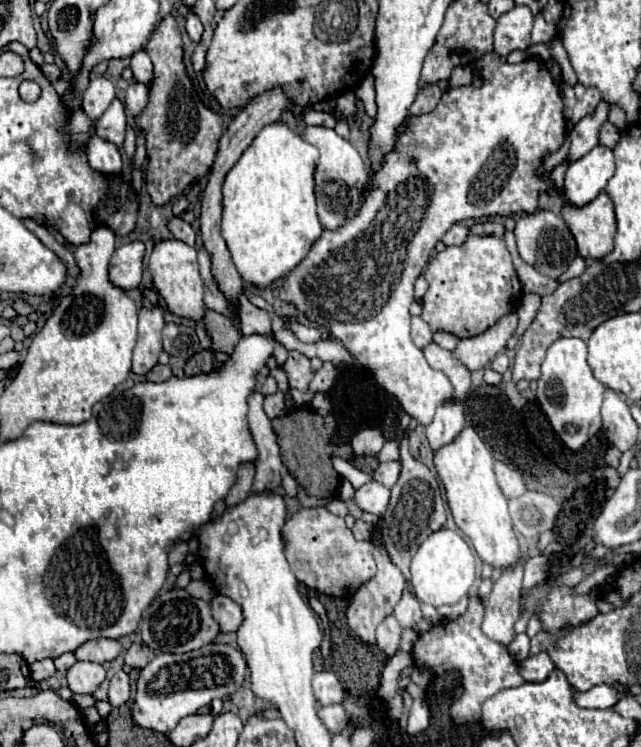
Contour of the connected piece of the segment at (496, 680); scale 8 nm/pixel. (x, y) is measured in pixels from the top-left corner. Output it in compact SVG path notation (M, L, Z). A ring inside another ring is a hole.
M470 597L468 611L460 615L454 621L444 621L434 625L430 631L420 633L418 641L414 643L412 655L416 661L416 667L426 669L434 675L440 675L444 671L458 671L462 681L462 695L454 701L450 701L450 717L454 725L464 725L464 723L480 723L482 719L482 703L496 695L502 689L508 687L518 687L524 683L522 675L518 673L518 663L516 659L508 653L504 645L498 641L488 639L480 625L484 617L484 607L478 601L478 597Z

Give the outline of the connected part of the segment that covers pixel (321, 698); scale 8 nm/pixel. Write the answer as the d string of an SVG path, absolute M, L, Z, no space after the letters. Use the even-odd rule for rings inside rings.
M320 671L320 673L314 673L312 689L314 689L314 697L316 697L316 701L318 701L320 705L342 703L344 689L342 689L338 677L336 677L332 671Z

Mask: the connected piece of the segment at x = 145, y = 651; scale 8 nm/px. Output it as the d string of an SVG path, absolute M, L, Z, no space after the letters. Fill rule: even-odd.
M134 643L134 645L126 651L126 665L134 667L134 669L142 669L142 667L148 665L148 661L150 661L152 657L154 657L154 653L152 653L148 647Z

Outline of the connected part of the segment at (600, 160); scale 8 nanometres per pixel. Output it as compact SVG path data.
M596 145L576 163L570 163L564 179L564 201L576 207L590 203L600 191L604 191L612 175L614 151L610 147Z

